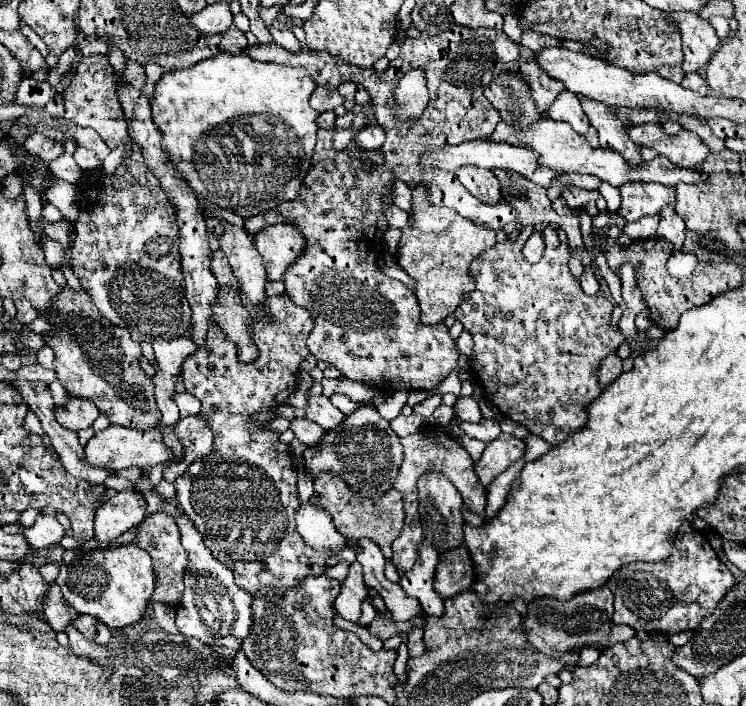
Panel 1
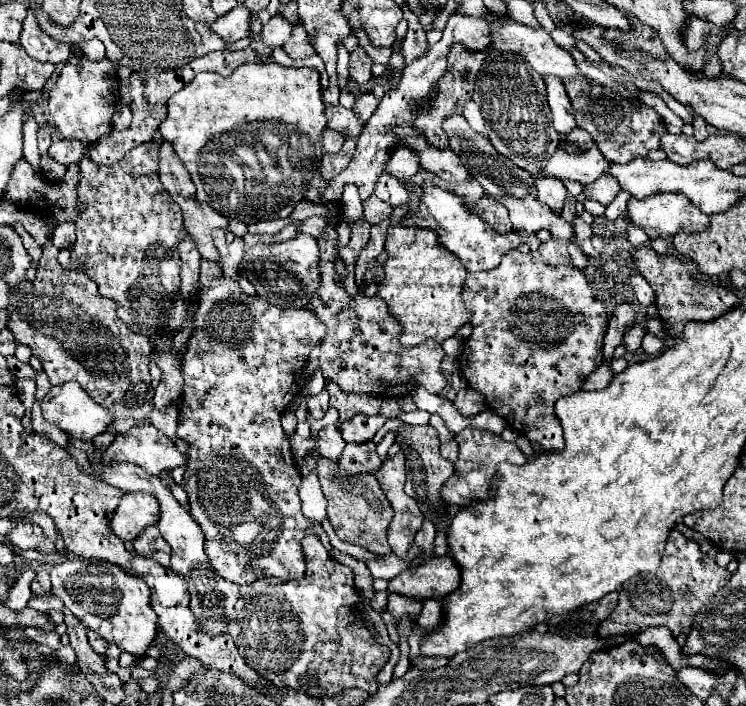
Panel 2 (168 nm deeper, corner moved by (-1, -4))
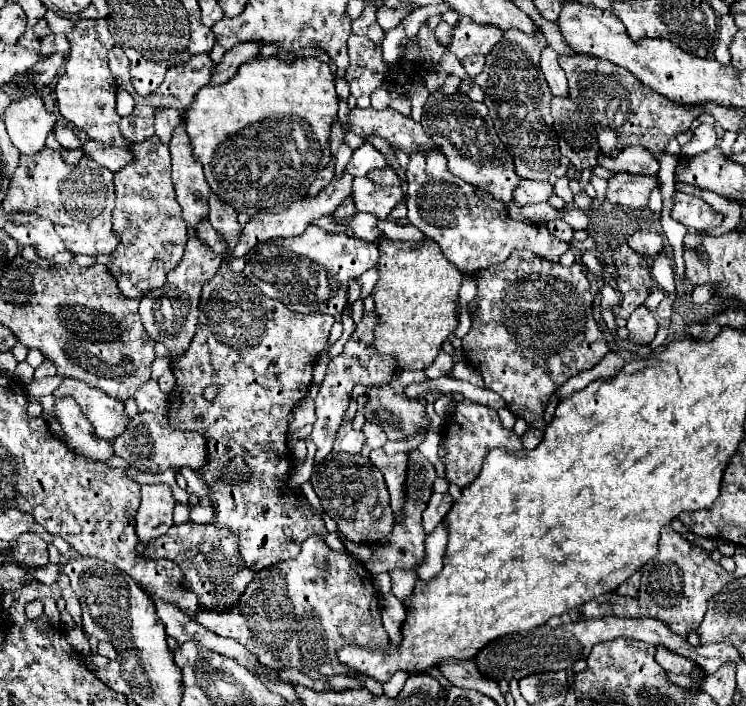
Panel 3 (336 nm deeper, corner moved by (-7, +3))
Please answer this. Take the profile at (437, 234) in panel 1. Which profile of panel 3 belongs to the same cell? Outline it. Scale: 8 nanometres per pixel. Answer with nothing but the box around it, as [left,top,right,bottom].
[372,238,462,370]

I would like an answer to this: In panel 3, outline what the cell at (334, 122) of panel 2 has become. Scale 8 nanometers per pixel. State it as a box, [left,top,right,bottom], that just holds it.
[350,108,430,154]

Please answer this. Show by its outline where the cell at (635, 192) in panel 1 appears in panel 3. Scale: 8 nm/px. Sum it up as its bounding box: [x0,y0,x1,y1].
[672,192,722,230]

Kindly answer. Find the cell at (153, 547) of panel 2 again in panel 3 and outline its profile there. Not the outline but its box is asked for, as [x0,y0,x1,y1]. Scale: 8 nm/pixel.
[173,503,190,525]

